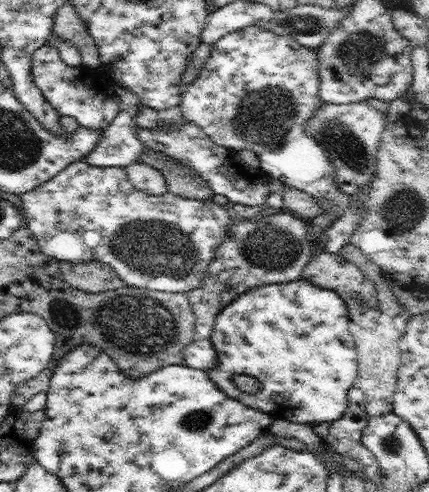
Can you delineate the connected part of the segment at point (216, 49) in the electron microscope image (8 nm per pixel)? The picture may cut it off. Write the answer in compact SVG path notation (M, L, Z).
M252 24L228 33L212 45L196 80L183 86L179 107L185 120L197 124L214 143L238 152L253 150L259 158L260 169L268 177L312 195L324 213L336 215L340 208L347 209L353 197L337 187L336 169L328 152L307 131L307 122L324 103L319 97L319 83L319 60L315 49L298 44L291 36Z

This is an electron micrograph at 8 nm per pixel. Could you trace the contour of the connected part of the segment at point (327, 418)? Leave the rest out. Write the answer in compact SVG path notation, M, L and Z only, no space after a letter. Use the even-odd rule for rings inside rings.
M306 280L254 288L232 300L228 308L217 314L209 340L216 351L218 364L206 371L222 392L250 408L270 414L274 419L310 425L334 422L346 411L349 389L358 370L350 321L348 308L336 292L316 287ZM239 374L256 378L262 385L260 392L250 394L236 388L232 377Z

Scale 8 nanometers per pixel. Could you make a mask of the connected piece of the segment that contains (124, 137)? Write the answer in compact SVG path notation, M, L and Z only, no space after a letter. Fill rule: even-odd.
M115 78L113 79L111 85L119 96L120 112L102 131L94 150L85 156L85 161L90 166L100 168L130 166L139 160L144 150L136 134L138 126L134 117L141 100L119 82L115 82Z

